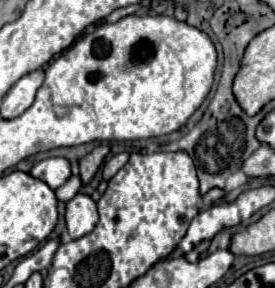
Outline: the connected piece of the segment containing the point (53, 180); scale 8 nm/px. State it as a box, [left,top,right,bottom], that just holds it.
[31,158,71,190]

